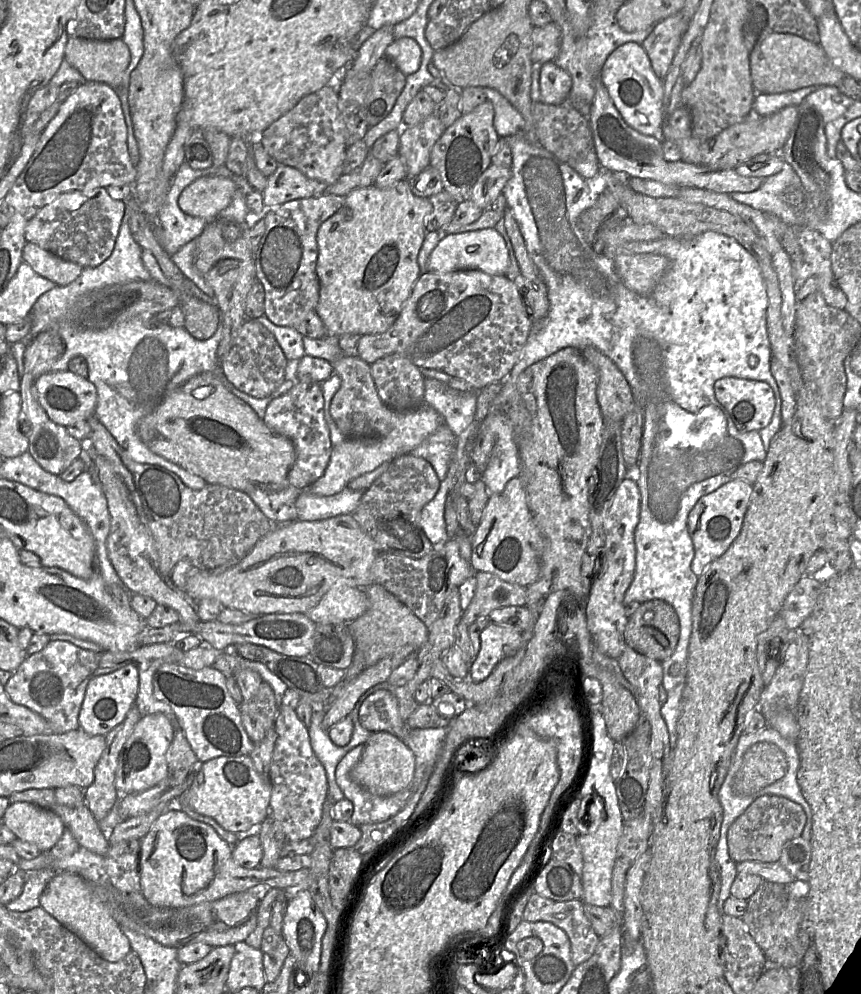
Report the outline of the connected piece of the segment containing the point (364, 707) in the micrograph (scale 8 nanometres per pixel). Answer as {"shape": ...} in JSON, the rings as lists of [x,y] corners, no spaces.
{"shape":[[[385,689],[376,690],[364,699],[359,709],[359,721],[372,733],[385,731],[399,739],[412,729],[401,718],[396,697]]]}

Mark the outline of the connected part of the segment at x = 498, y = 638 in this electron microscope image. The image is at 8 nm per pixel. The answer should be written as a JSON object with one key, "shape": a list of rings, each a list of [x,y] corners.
{"shape":[[[492,621],[481,633],[481,648],[470,664],[469,679],[484,681],[504,659],[503,648],[509,643],[515,643],[517,652],[523,643],[523,632],[515,625]]]}

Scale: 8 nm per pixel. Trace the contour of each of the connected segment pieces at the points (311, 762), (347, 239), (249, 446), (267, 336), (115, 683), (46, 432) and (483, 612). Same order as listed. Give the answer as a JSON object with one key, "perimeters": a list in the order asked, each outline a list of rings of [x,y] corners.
{"perimeters":[[[[281,704],[273,728],[277,733],[277,739],[269,770],[269,816],[279,822],[286,841],[307,839],[313,836],[322,818],[328,793],[326,771],[312,750],[308,728],[300,721],[293,708]]],[[[405,179],[387,188],[373,184],[352,190],[342,207],[320,225],[316,264],[320,293],[315,312],[329,336],[380,334],[393,325],[421,274],[418,254],[427,233],[425,218],[431,210],[429,198],[415,195],[411,181]]],[[[203,372],[197,374],[190,379],[188,379],[185,383],[177,387],[170,394],[168,394],[162,402],[147,416],[143,417],[137,424],[137,433],[140,439],[147,445],[147,447],[167,460],[181,466],[187,471],[200,476],[207,483],[210,484],[220,484],[223,486],[227,486],[230,488],[234,488],[236,490],[243,491],[245,493],[252,492],[253,490],[264,490],[267,492],[276,492],[283,490],[289,486],[288,481],[288,473],[293,466],[296,458],[295,446],[293,442],[273,431],[269,428],[264,420],[259,418],[257,413],[243,400],[239,399],[235,395],[233,395],[224,385],[219,372]]],[[[246,318],[226,357],[221,369],[227,380],[238,390],[256,398],[270,395],[285,379],[287,358],[274,335],[256,318]]],[[[133,664],[123,666],[111,673],[96,676],[88,682],[83,703],[79,712],[79,726],[89,735],[106,736],[119,725],[137,697],[139,689],[139,673]]],[[[21,377],[19,394],[21,397],[21,421],[25,423],[25,434],[29,445],[27,452],[39,466],[53,475],[60,476],[69,466],[80,457],[82,442],[68,434],[66,427],[51,421],[39,404],[35,384],[29,386],[28,377]]],[[[485,571],[476,572],[475,577],[475,595],[462,614],[462,620],[468,626],[480,617],[489,616],[497,608],[526,605],[526,587],[506,582]]]]}

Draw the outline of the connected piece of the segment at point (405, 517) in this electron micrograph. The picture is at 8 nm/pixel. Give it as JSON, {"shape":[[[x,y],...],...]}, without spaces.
{"shape":[[[410,453],[392,460],[388,468],[368,488],[352,515],[373,539],[379,552],[421,558],[434,547],[420,524],[423,507],[436,495],[441,481],[432,465]]]}

